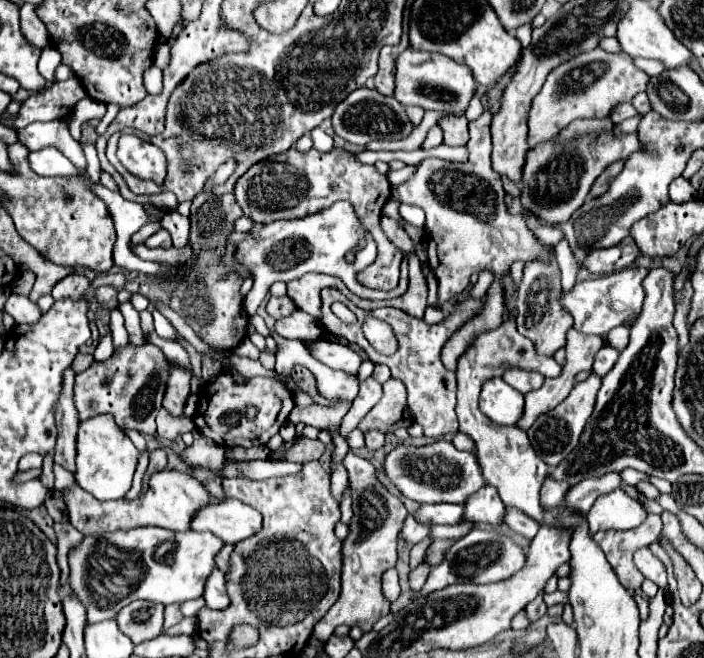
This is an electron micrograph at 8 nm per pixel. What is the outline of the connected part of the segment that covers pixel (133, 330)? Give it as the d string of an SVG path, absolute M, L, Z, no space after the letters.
M129 302L120 304L119 310L121 311L125 327L132 339L140 339L142 337L142 329L140 326L139 312Z

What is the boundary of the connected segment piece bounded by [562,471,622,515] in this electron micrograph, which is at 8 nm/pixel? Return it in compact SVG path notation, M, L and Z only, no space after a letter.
M616 471L596 477L596 479L584 479L582 483L576 483L568 489L562 505L574 509L578 515L586 515L600 495L606 495L618 489L620 483L622 483L622 477Z

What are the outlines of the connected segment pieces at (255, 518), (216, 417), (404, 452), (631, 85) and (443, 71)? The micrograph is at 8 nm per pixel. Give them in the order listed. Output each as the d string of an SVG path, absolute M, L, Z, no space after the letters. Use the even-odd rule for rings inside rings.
M216 497L214 503L200 507L190 521L192 531L210 531L224 543L238 543L258 533L260 527L262 515L254 507L232 497Z
M220 375L214 383L206 383L200 393L200 409L194 415L194 423L202 435L212 439L222 447L242 445L242 447L262 447L272 435L278 433L282 423L286 423L294 407L292 393L286 391L278 381L266 377L252 377L246 385L236 385L230 375ZM246 405L256 405L256 421L248 421L244 415Z
M438 439L428 445L398 445L384 459L384 471L390 483L416 503L464 503L484 485L482 471L474 455L458 451L450 441Z
M600 47L584 51L560 63L546 77L544 87L532 99L532 109L528 115L528 145L536 147L542 141L556 137L576 119L604 119L610 115L612 107L632 97L646 87L646 73L638 73L632 57L626 53L608 53Z
M406 49L396 59L396 91L394 97L402 105L418 105L422 109L450 111L462 115L472 99L472 91L476 81L470 71L460 63L454 63L450 57L440 53L422 53L414 49Z

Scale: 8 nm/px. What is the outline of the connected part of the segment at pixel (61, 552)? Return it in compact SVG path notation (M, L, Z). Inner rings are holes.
M54 523L54 531L56 531L56 537L58 537L58 543L56 543L58 557L66 557L68 549L74 547L82 539L80 531L70 527L70 523Z

